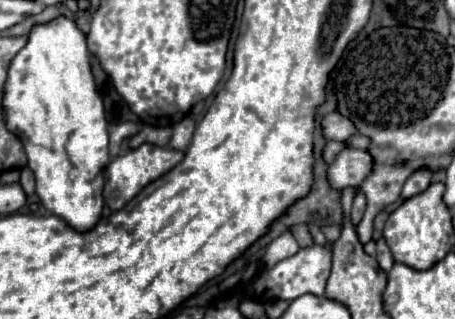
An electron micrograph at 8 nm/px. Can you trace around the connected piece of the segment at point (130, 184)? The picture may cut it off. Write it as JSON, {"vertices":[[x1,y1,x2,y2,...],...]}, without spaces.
{"vertices":[[142,144,140,148,130,150,124,156,114,158,104,170,104,178,106,178,104,200,106,200,108,208,114,210,114,212,122,210,146,184,154,182,156,178,160,178,162,174,172,170,182,158,184,158,184,152,178,152,174,148,160,148,160,146,154,146,154,144]]}

